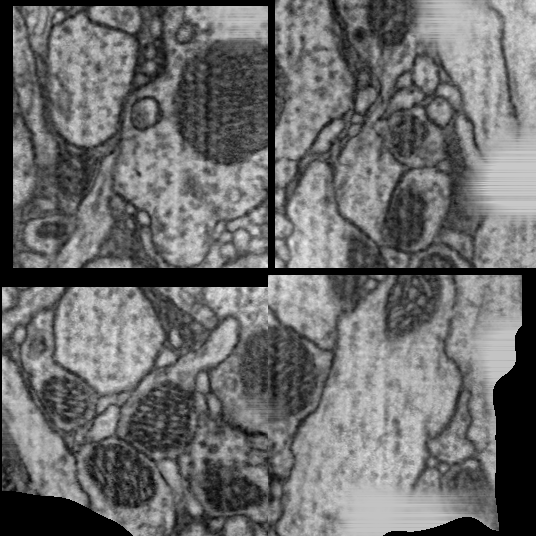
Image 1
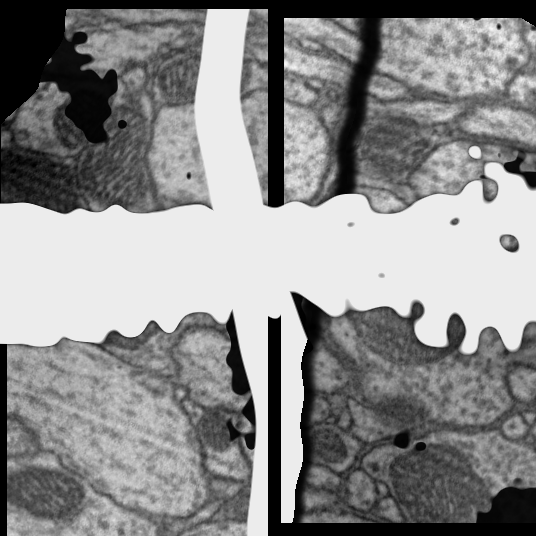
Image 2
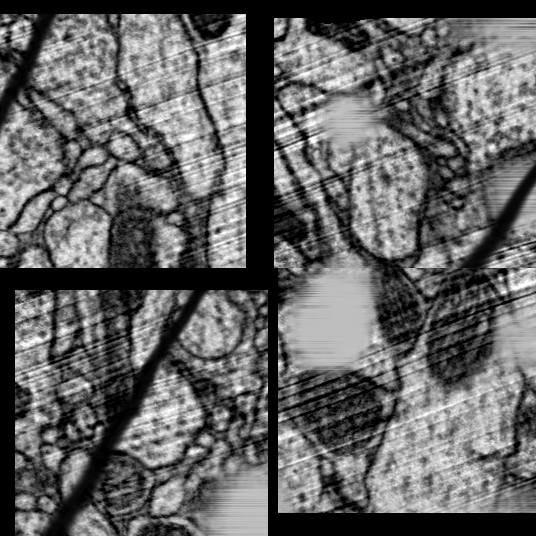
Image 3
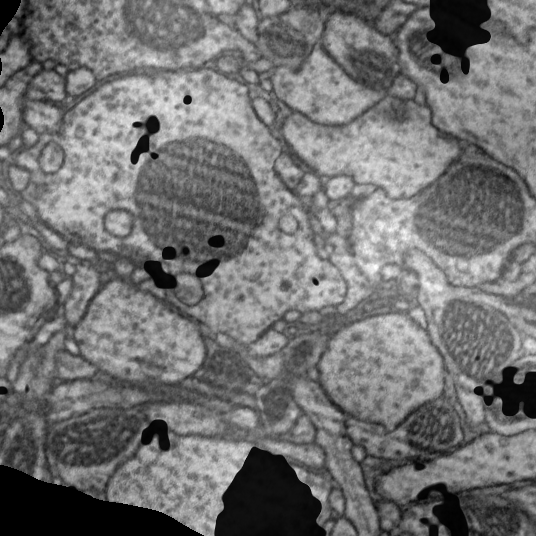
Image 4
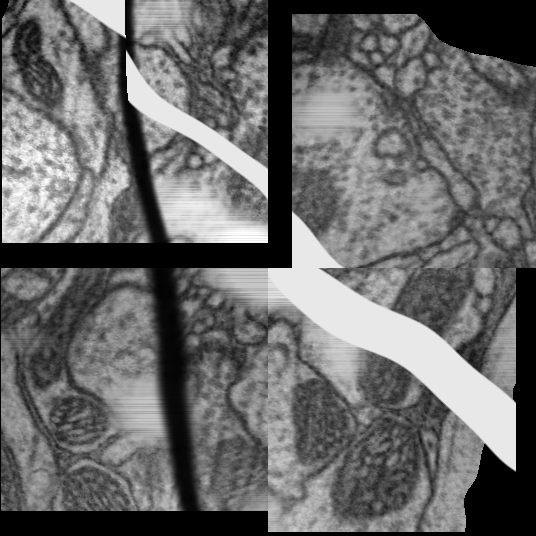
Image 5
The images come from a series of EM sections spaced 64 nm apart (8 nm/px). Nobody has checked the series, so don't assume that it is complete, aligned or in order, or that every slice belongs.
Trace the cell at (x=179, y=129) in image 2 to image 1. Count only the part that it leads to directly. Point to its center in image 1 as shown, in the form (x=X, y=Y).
(x=107, y=332)

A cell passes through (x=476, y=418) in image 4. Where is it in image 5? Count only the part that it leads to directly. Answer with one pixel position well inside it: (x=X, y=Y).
(x=117, y=451)

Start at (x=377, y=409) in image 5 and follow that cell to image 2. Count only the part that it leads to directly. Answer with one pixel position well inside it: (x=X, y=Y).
(x=195, y=412)

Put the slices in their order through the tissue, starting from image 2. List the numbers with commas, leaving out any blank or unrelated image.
2, 4, 1, 3, 5

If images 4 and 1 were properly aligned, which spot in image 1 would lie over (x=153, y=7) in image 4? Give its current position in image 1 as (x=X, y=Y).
(x=401, y=0)

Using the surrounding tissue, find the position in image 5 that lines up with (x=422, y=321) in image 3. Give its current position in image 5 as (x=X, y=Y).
(x=346, y=440)

